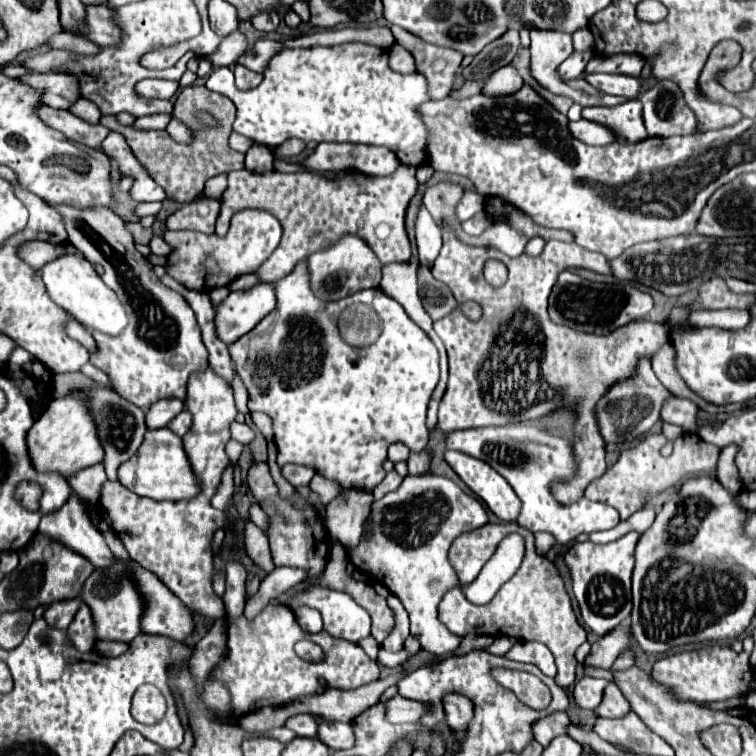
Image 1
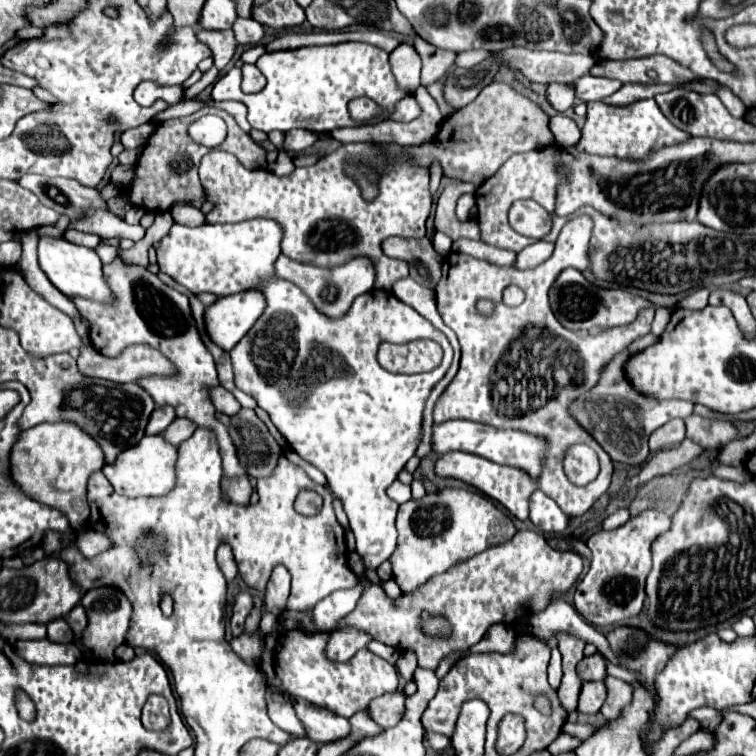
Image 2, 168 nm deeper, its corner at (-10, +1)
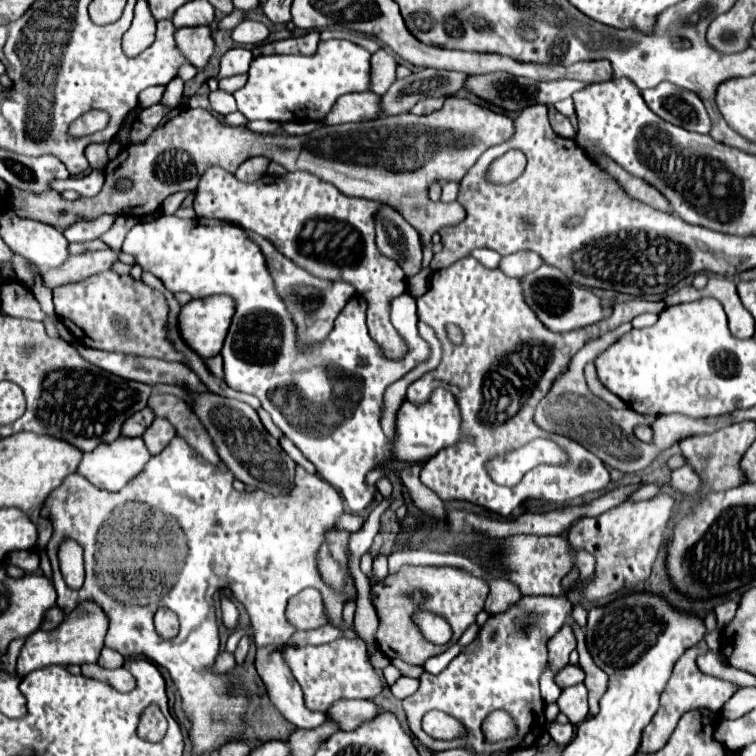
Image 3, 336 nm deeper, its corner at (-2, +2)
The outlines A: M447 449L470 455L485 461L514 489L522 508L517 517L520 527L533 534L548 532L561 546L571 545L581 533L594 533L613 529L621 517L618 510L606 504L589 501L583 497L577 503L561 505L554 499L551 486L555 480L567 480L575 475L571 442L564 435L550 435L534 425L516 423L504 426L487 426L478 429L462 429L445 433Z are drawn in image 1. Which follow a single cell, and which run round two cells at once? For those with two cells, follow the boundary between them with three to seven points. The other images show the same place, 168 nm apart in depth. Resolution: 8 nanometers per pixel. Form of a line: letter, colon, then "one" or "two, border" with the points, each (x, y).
A: one

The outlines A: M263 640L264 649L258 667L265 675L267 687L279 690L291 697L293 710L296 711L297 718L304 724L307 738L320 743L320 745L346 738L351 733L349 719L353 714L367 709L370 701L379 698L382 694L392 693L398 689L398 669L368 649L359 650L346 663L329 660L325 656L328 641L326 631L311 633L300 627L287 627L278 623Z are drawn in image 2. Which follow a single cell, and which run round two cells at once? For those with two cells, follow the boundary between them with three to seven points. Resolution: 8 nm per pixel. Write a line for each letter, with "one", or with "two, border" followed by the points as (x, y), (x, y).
A: two, border (291, 697), (298, 697), (315, 703), (348, 719)

